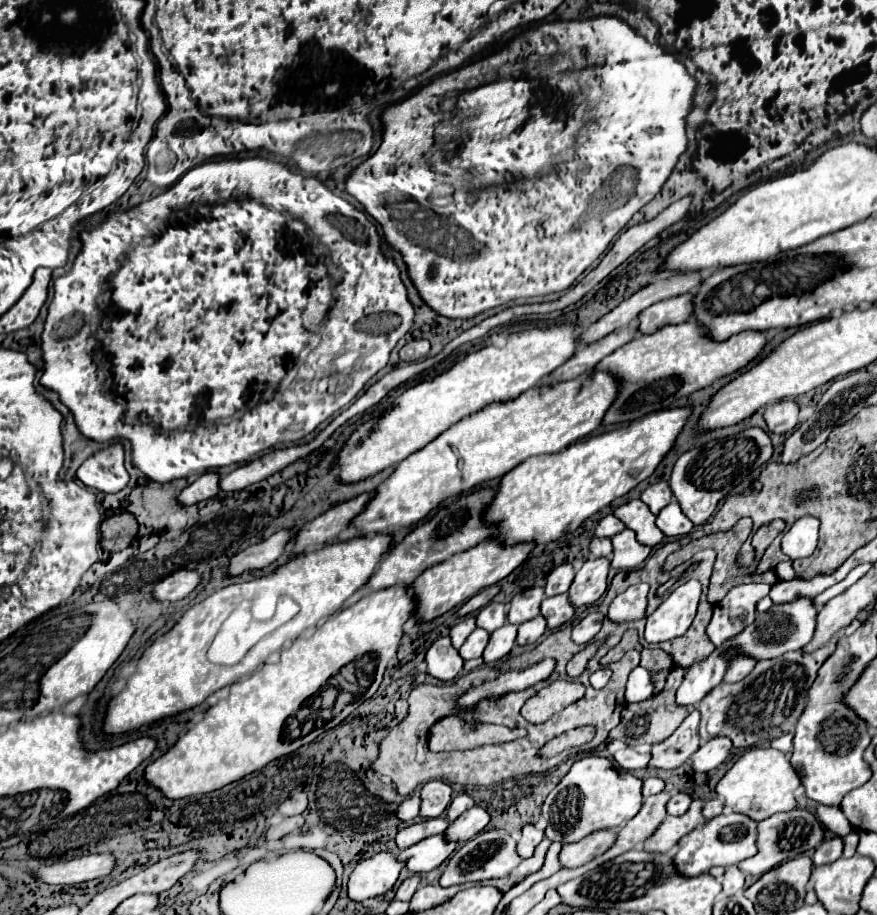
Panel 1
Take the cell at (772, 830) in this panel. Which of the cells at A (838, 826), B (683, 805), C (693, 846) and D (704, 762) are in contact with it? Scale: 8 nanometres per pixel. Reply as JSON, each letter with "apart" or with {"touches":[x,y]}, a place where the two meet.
{"A":{"touches":[820,821]},"B":"apart","C":{"touches":[755,846]},"D":"apart"}

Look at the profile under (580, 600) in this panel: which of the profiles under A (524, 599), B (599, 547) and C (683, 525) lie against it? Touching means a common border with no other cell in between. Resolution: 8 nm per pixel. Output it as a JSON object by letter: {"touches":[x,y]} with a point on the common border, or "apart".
{"A":"apart","B":{"touches":[601,557]},"C":"apart"}

